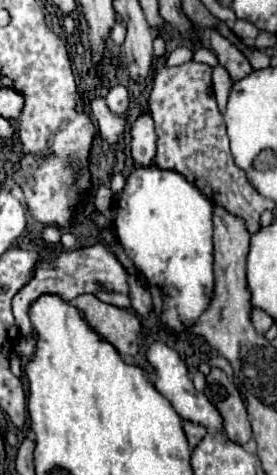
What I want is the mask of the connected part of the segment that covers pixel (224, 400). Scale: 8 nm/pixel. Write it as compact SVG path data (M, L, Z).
M212 368L212 372L206 376L206 382L204 394L222 416L224 434L236 444L246 444L252 438L252 430L246 416L246 406L234 382L218 368Z

